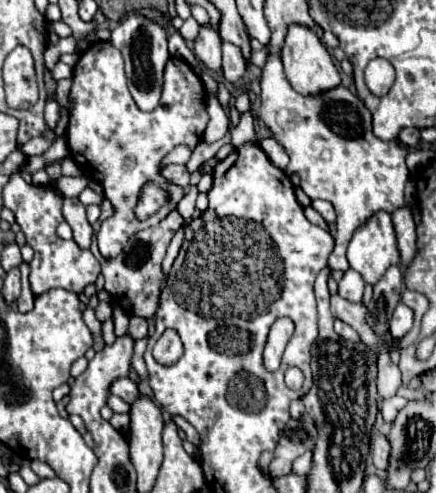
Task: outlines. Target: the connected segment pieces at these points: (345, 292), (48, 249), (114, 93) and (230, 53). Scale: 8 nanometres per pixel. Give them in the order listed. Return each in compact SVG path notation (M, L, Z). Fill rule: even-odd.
M347 269L343 279L339 281L339 295L351 303L357 303L363 299L363 287L365 287L363 277L357 271Z
M15 173L9 179L9 183L3 187L3 205L7 209L13 209L15 221L21 225L27 243L35 251L31 259L31 275L29 275L31 291L35 295L43 295L51 289L67 289L79 293L87 285L97 281L101 267L99 261L93 257L93 253L89 249L79 249L75 241L65 241L55 233L57 225L63 221L63 215L61 215L61 197L55 195L55 189L51 185L47 187L27 185L21 173Z
M99 41L83 51L73 71L75 75L69 95L73 105L69 111L67 145L71 157L81 169L85 169L89 179L103 185L103 193L115 209L115 215L105 219L97 233L101 255L111 259L121 253L131 235L159 223L183 197L183 189L171 189L169 183L161 179L159 163L163 155L177 145L187 145L193 151L197 143L201 143L203 131L209 123L209 113L205 109L205 87L183 59L169 57L165 65L165 89L157 109L149 113L141 111L127 89L123 57L111 41ZM147 183L163 185L169 199L157 213L141 221L135 215L135 207L139 203L141 189Z
M229 41L223 43L223 77L229 83L235 83L245 73L245 57L239 53L237 45L231 45Z

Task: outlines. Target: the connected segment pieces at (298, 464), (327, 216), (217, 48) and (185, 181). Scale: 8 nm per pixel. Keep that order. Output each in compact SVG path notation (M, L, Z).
M311 451L303 453L303 455L293 463L293 473L305 475L305 473L311 469L311 457L313 457L313 453L311 453Z
M315 199L315 201L311 203L311 207L313 207L317 213L321 213L321 217L323 217L329 225L333 225L333 223L335 223L335 209L333 209L333 205L331 205L329 201Z
M201 25L195 39L197 59L213 73L221 73L221 37L211 25Z
M169 165L161 171L161 175L169 181L169 183L175 183L179 187L187 187L189 185L189 173L185 169L185 165Z

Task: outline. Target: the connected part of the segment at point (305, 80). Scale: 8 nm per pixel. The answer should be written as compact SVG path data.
M289 25L283 49L281 49L281 61L285 65L285 73L289 83L303 95L321 93L325 89L333 89L341 83L339 71L333 65L331 55L327 53L325 45L319 41L319 37L313 33L313 29L307 29L305 25Z

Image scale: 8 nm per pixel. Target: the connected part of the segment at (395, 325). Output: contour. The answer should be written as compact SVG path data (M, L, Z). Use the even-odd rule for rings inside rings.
M403 303L397 305L397 309L393 311L393 317L389 321L389 333L393 339L403 337L413 325L413 311L409 307L405 307Z

